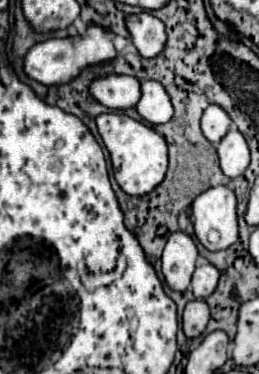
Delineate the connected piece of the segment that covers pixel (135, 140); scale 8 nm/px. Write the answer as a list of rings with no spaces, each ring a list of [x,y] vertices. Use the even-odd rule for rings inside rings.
[[[114,112],[100,114],[96,118],[96,126],[110,152],[114,178],[126,194],[144,196],[164,180],[168,168],[168,148],[164,136],[160,136],[156,130],[144,126],[138,120],[128,118],[126,114],[114,114]]]

